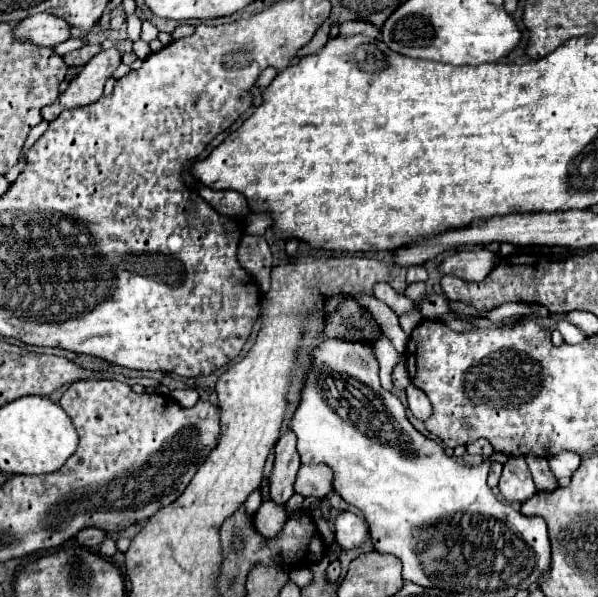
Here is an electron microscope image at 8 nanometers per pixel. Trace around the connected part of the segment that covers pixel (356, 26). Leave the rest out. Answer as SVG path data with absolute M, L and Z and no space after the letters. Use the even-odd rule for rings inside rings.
M352 21L352 23L342 23L340 25L340 37L354 37L354 35L370 35L370 37L378 37L378 29L374 25L362 23L362 21Z

